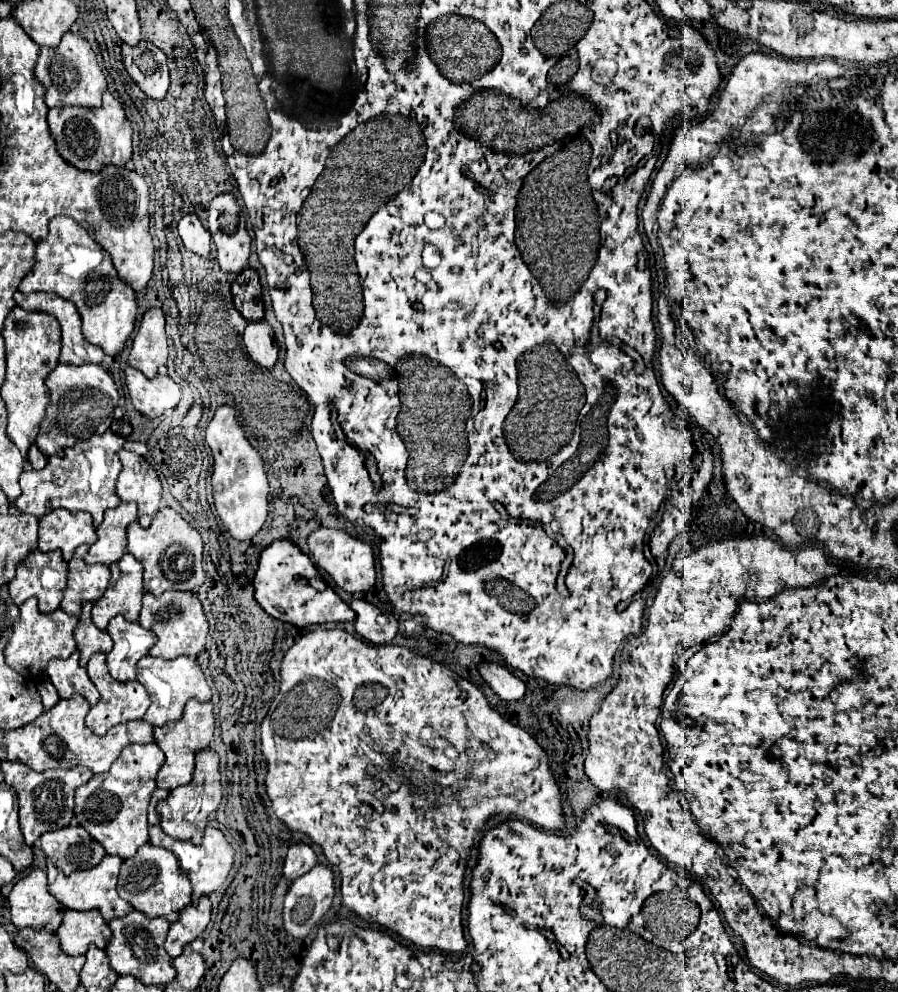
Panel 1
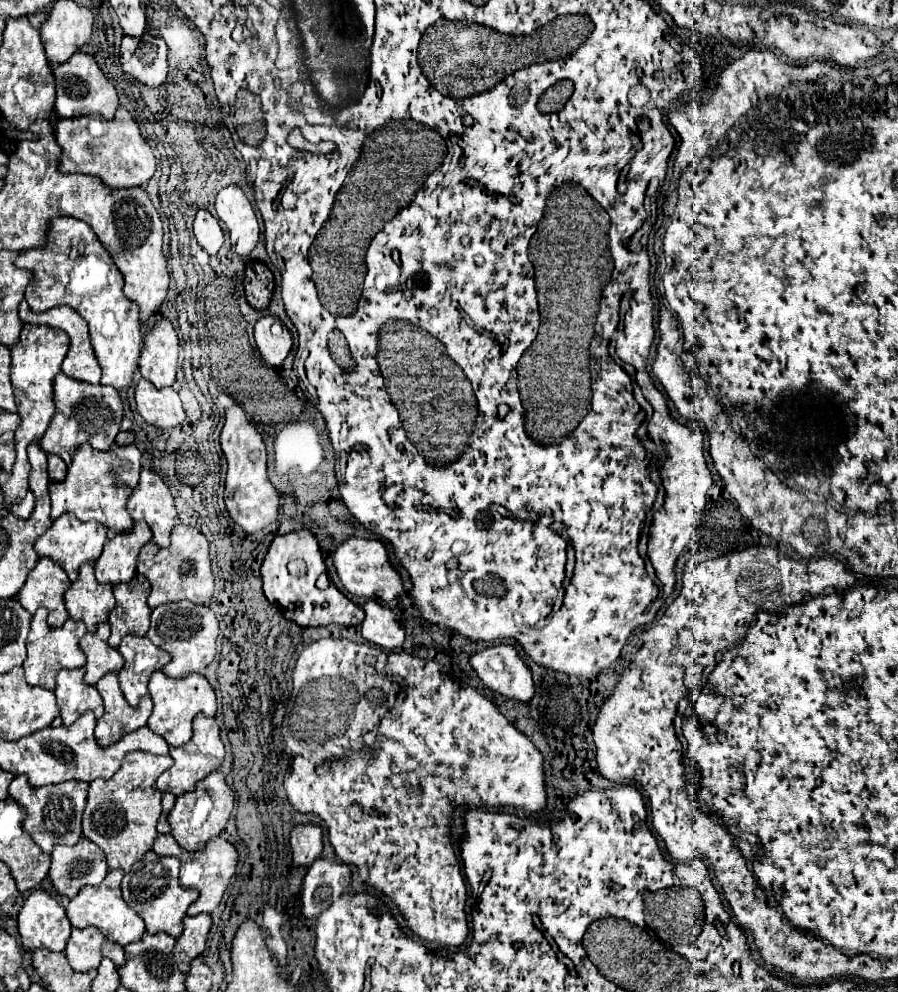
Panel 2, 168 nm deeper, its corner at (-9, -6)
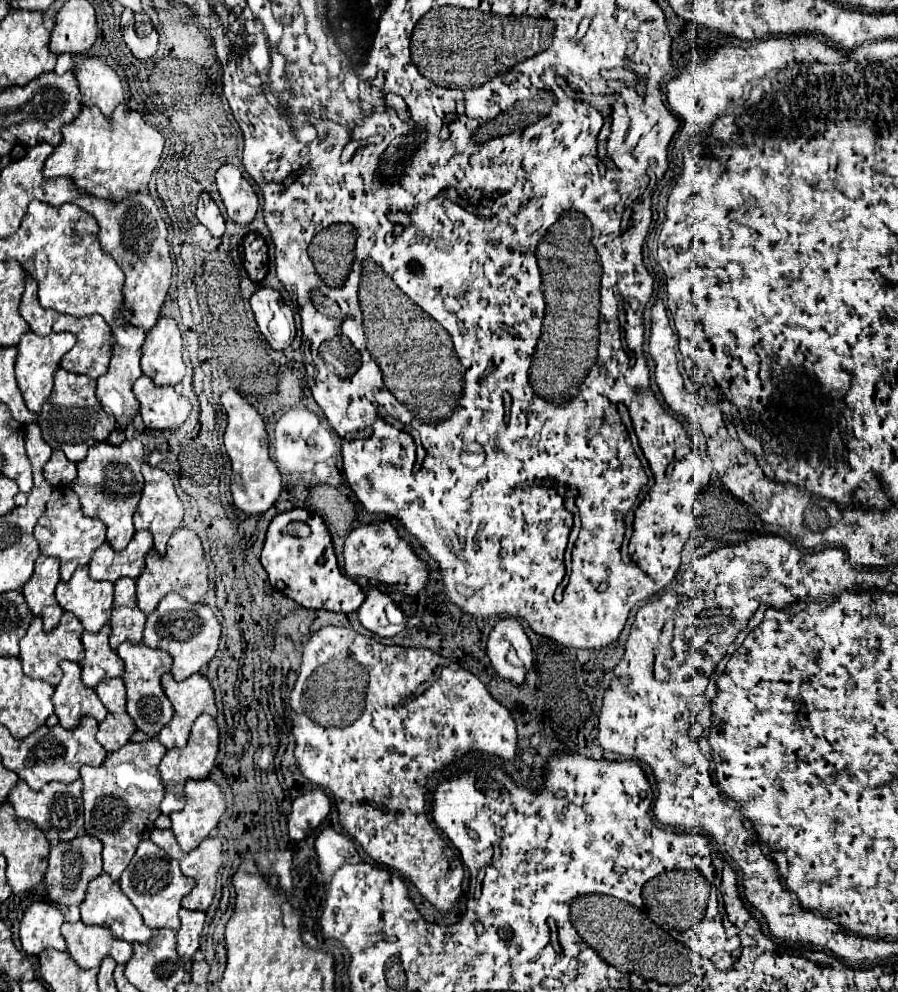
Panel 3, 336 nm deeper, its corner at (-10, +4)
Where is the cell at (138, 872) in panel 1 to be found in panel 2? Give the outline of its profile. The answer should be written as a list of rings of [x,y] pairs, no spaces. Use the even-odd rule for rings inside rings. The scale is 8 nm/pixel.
[[[152,850],[152,852],[146,852],[142,860],[132,864],[130,872],[126,872],[122,878],[122,896],[126,904],[142,916],[142,920],[146,922],[146,930],[150,934],[168,932],[174,938],[178,938],[180,932],[184,930],[182,918],[186,916],[186,910],[190,908],[190,904],[196,902],[198,898],[196,890],[180,886],[178,868],[180,868],[178,858],[162,858],[162,856],[156,856],[156,852]]]

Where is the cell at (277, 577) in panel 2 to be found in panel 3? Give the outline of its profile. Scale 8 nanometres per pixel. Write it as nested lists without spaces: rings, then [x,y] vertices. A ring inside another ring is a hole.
[[[293,508],[293,510],[281,512],[271,520],[271,524],[267,528],[263,552],[261,552],[261,564],[269,574],[271,586],[275,586],[285,596],[293,598],[297,604],[301,604],[305,608],[315,608],[315,610],[323,608],[329,612],[349,614],[349,612],[355,612],[361,606],[361,602],[365,600],[361,586],[355,580],[351,580],[349,576],[341,574],[341,570],[337,566],[331,534],[329,534],[323,518],[319,514],[313,514],[309,518],[309,512],[305,508]],[[295,520],[309,524],[311,534],[307,538],[291,536],[285,532],[285,526]]]

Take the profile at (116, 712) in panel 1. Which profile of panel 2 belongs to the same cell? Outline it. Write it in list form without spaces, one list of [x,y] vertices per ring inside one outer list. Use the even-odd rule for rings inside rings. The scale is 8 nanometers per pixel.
[[[108,672],[104,678],[98,680],[96,684],[102,700],[104,700],[104,716],[98,720],[96,726],[96,740],[102,746],[112,746],[118,742],[124,734],[146,726],[154,702],[152,696],[144,696],[136,708],[126,704],[124,694],[120,692],[118,686],[118,674]]]

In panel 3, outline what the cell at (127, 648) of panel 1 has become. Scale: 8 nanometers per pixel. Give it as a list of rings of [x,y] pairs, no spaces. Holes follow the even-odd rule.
[[[123,642],[117,654],[125,664],[123,682],[127,686],[127,714],[131,716],[139,732],[157,738],[161,728],[165,728],[173,718],[173,706],[161,688],[161,676],[171,670],[171,658],[161,650],[149,650],[145,644],[131,642]]]

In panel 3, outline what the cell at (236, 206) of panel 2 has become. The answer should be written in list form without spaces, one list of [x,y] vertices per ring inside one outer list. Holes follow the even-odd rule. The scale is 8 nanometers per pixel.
[[[223,164],[215,174],[215,182],[229,218],[243,226],[249,224],[255,218],[259,198],[253,186],[243,178],[241,170],[233,164]]]

